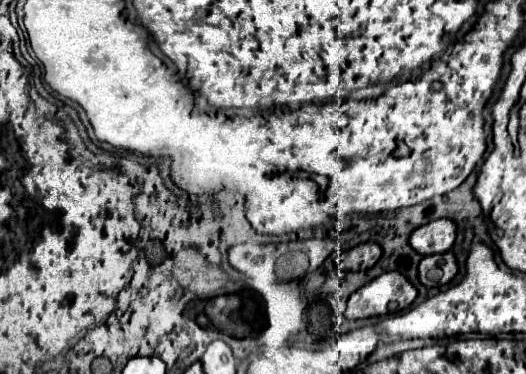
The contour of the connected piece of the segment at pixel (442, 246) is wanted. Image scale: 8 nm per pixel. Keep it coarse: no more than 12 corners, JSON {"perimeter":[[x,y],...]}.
{"perimeter":[[440,218],[416,228],[408,244],[420,256],[448,252],[456,224]]}

